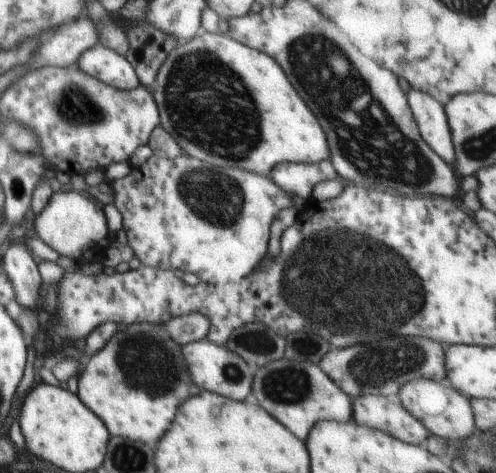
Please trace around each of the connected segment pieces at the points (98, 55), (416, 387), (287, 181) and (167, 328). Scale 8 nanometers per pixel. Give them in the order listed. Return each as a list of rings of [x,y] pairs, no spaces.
[[[95,43],[93,46],[86,48],[82,54],[78,56],[75,64],[79,67],[79,70],[82,70],[87,76],[96,78],[104,85],[115,87],[116,89],[131,90],[139,85],[133,67],[128,63],[128,60],[125,60],[115,51],[101,46],[99,43]]]
[[[414,378],[398,388],[394,398],[426,427],[428,436],[432,435],[449,442],[457,442],[467,435],[471,435],[475,430],[469,399],[461,396],[445,379],[435,382],[431,379]]]
[[[327,162],[316,163],[281,163],[271,169],[269,176],[288,194],[309,199],[313,187],[322,180],[337,178],[334,168]]]
[[[189,313],[175,317],[162,325],[164,331],[175,344],[187,344],[203,339],[208,331],[208,321],[202,314]]]

